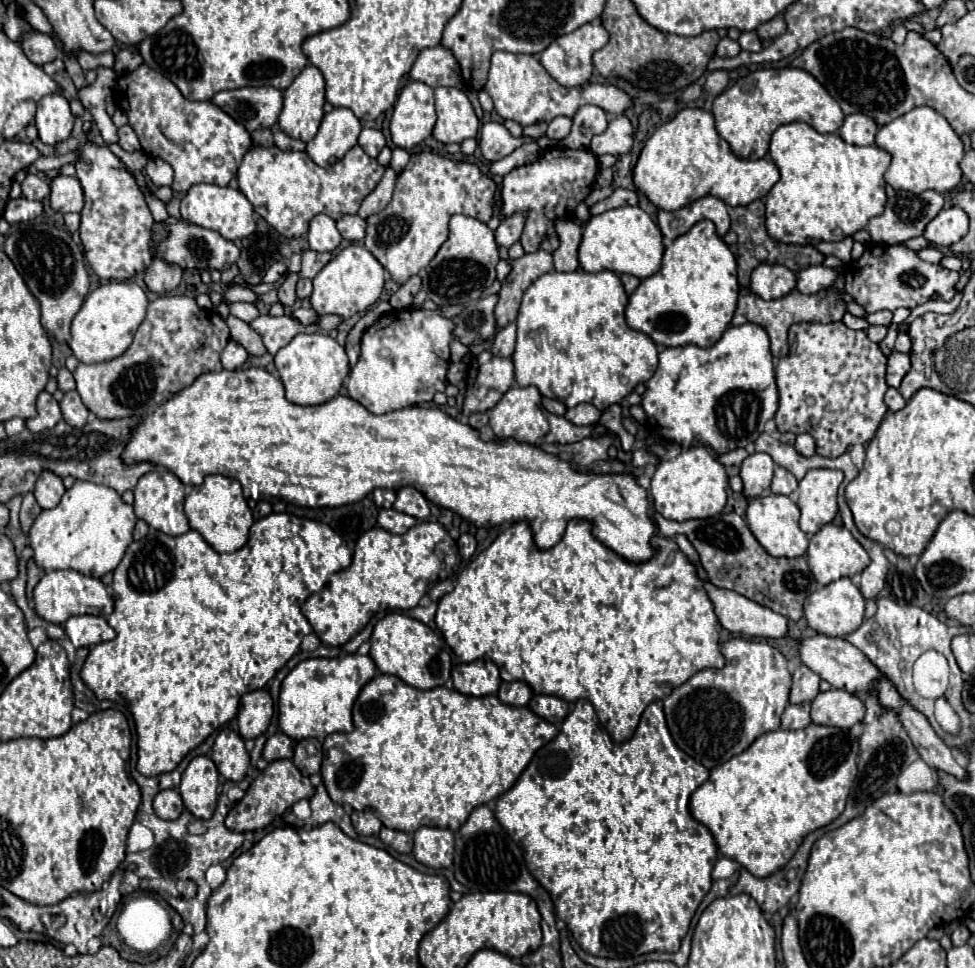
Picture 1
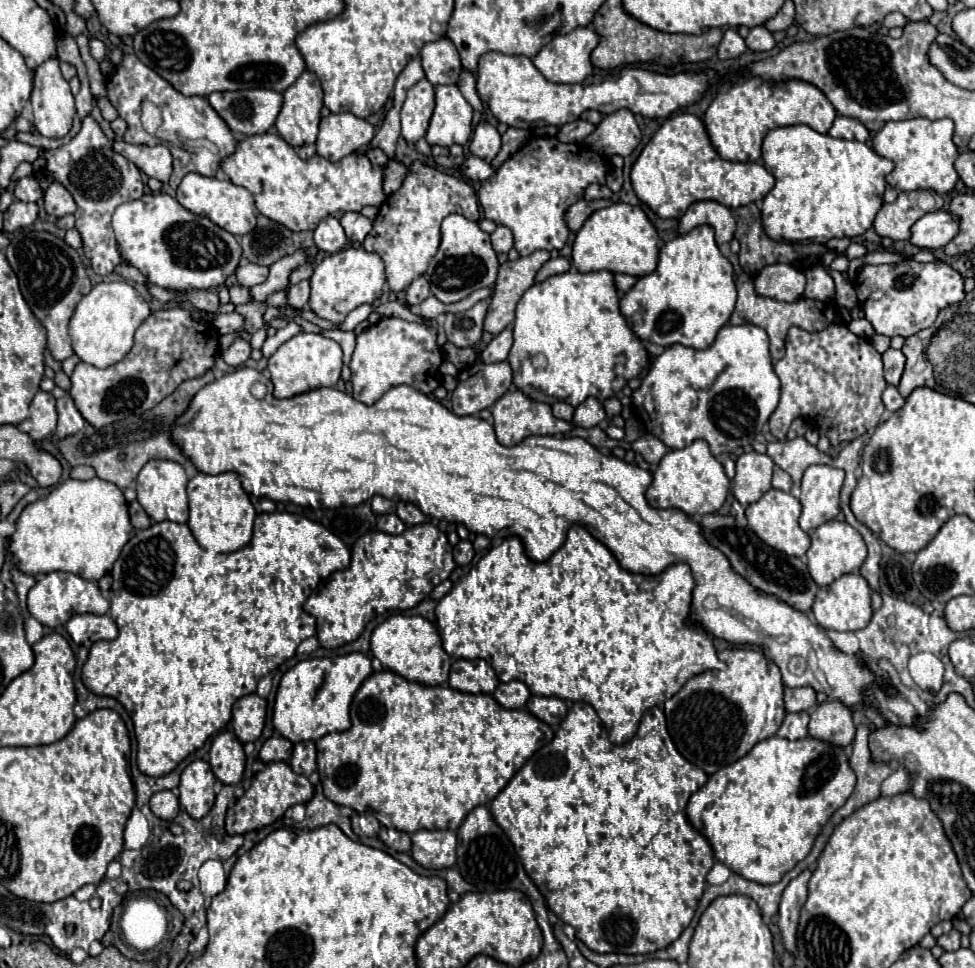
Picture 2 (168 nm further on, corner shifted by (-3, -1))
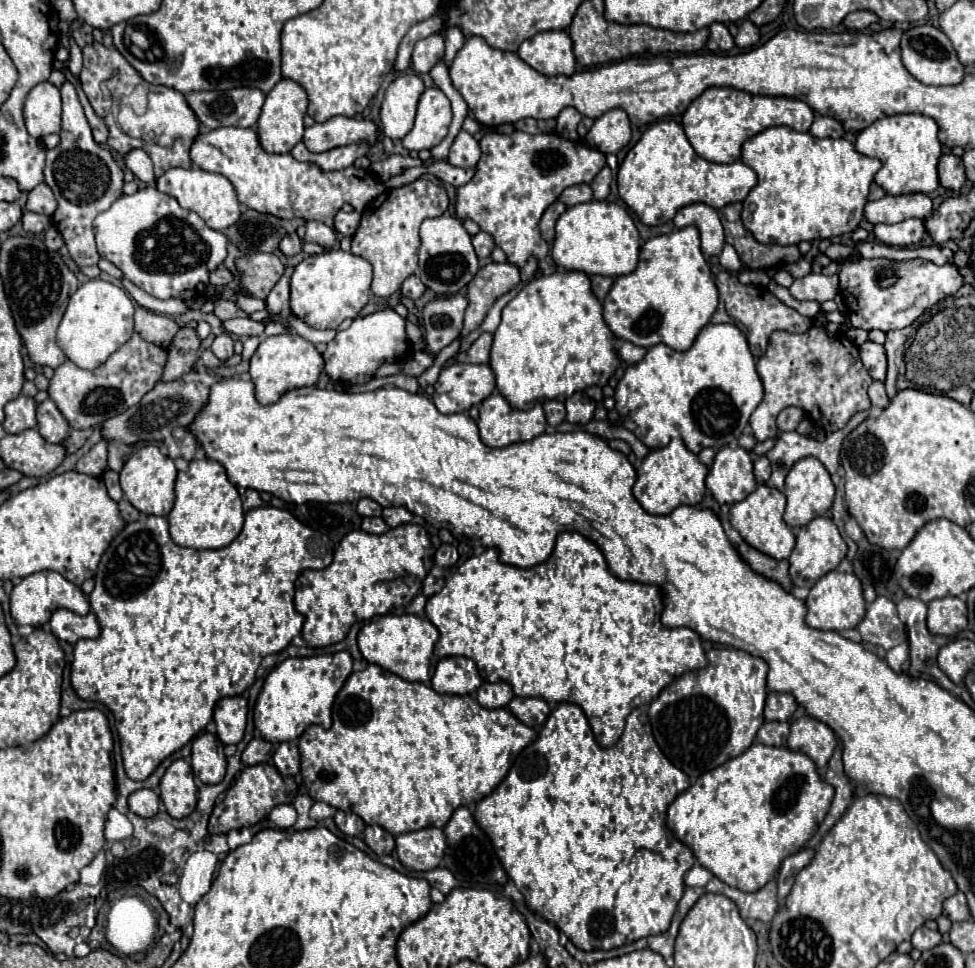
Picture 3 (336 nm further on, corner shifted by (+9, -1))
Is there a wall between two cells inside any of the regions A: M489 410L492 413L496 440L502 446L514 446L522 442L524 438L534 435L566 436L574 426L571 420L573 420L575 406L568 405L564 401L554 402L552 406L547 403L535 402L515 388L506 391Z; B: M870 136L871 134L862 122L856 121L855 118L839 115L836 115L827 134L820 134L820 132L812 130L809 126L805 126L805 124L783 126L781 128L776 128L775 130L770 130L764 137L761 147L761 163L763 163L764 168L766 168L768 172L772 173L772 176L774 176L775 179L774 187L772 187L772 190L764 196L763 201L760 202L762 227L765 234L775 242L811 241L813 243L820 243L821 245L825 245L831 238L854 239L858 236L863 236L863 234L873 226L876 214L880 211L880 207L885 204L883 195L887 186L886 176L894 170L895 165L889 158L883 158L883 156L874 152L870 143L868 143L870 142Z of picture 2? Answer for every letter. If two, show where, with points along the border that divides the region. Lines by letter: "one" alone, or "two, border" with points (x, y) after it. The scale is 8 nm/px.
A: two, border (551, 406), (551, 412), (556, 417), (570, 422)
B: two, border (827, 133), (833, 137), (857, 139), (867, 143)

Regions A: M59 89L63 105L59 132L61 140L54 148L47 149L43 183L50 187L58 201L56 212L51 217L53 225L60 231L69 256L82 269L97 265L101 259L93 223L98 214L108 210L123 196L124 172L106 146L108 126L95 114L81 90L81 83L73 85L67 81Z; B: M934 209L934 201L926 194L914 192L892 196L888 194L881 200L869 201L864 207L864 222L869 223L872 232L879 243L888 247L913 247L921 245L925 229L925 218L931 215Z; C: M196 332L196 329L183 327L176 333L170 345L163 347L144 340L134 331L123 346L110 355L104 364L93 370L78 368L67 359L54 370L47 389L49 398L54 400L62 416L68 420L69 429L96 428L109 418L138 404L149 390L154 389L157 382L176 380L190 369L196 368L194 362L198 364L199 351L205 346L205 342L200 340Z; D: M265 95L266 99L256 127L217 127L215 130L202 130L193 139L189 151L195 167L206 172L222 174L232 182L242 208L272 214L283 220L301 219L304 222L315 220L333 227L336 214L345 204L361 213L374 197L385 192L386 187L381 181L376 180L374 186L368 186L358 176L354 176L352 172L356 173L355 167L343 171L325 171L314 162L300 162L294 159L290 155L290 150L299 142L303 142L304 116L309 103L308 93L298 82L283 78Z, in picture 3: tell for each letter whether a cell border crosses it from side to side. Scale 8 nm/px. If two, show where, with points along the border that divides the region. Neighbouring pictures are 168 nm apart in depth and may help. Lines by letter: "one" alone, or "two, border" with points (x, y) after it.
A: two, border (75, 85), (76, 93), (92, 137), (97, 143), (105, 146)
B: two, border (924, 219), (909, 217), (895, 223), (876, 223), (871, 227)
C: two, border (167, 347), (167, 359), (163, 367), (161, 380)
D: two, border (256, 127), (260, 144), (267, 151), (289, 153)

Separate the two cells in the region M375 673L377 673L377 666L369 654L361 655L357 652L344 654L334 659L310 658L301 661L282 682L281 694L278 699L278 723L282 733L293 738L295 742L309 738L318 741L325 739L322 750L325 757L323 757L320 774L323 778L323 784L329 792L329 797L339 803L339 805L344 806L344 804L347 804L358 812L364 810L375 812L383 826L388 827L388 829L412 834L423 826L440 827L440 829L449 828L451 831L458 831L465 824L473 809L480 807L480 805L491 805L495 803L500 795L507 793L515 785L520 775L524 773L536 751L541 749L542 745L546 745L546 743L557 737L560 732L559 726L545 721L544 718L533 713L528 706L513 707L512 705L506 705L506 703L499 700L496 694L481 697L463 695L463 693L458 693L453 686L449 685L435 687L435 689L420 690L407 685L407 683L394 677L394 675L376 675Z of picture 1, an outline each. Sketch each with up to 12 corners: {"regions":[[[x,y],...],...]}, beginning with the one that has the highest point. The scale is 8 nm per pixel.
{"regions":[[[369,654],[301,661],[282,682],[295,742],[353,731]],[[379,674],[323,741],[333,801],[458,831],[559,726]]]}

